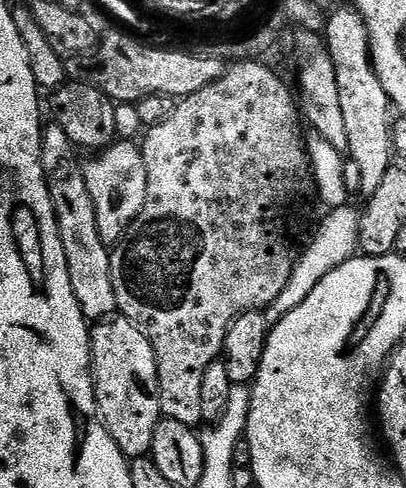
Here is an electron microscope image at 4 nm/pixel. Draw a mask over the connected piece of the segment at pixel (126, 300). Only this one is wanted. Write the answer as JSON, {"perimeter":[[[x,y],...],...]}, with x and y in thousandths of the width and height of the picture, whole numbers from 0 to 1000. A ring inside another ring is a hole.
{"perimeter":[[[640,123],[581,125],[562,133],[532,168],[495,180],[495,189],[475,189],[475,197],[438,203],[426,238],[369,260],[350,277],[347,305],[362,355],[357,426],[347,426],[337,451],[328,451],[303,490],[273,512],[273,564],[278,598],[288,598],[291,641],[315,652],[352,682],[382,723],[392,773],[392,838],[399,855],[424,857],[458,873],[488,875],[500,865],[495,779],[505,779],[505,760],[515,746],[542,740],[554,689],[574,656],[616,635],[655,635],[663,623],[672,623],[672,615],[682,615],[692,590],[712,582],[712,566],[732,535],[732,510],[727,512],[724,500],[717,498],[717,480],[707,473],[707,436],[771,389],[766,330],[756,318],[751,266],[741,256],[741,225],[732,215],[729,195],[722,184],[717,195],[714,180],[655,135],[658,131],[655,125]]]}

